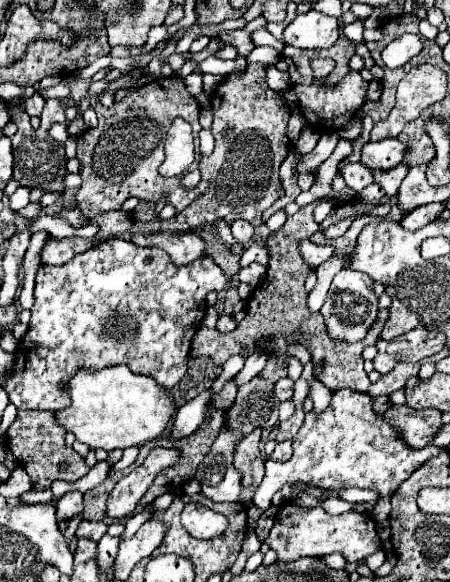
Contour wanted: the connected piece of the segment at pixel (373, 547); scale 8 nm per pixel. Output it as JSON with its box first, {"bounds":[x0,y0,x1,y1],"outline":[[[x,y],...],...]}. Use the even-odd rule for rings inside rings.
{"bounds":[264,503,382,563],"outline":[[[286,503],[284,507],[280,507],[264,543],[268,543],[270,549],[276,551],[278,561],[286,561],[286,563],[306,555],[324,557],[330,553],[340,553],[346,557],[346,561],[358,561],[358,559],[366,559],[368,555],[376,553],[382,547],[380,537],[376,533],[376,523],[370,515],[358,511],[330,515],[320,505],[302,509],[294,503]]]}

